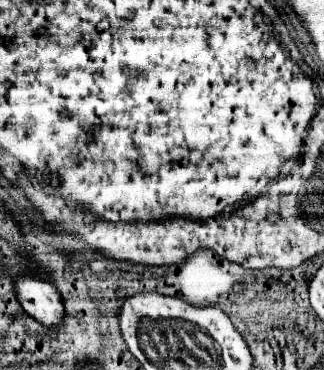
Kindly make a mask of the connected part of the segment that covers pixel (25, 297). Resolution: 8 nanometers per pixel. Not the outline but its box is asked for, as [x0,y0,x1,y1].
[16,274,64,328]

